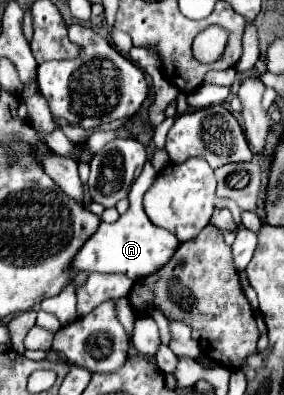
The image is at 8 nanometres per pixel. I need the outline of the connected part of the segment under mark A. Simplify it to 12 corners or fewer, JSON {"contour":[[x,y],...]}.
{"contour":[[145,162],[129,210],[101,222],[73,268],[143,278],[180,245],[143,210],[157,172]]}

